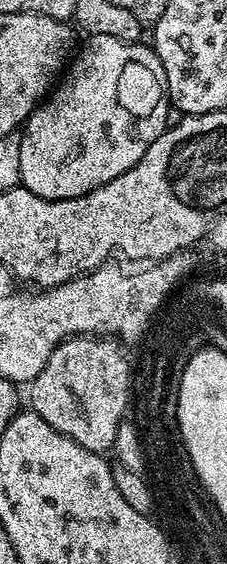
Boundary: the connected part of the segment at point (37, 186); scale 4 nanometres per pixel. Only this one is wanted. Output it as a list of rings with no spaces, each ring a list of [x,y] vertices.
[[[92,34],[86,41],[87,43],[84,46],[82,43],[78,47],[77,53],[70,59],[69,72],[64,73],[58,79],[53,92],[48,93],[47,97],[35,107],[34,112],[23,123],[21,133],[18,135],[19,181],[26,190],[33,192],[33,196],[41,196],[45,200],[69,200],[77,196],[85,196],[85,192],[93,192],[93,188],[101,188],[101,184],[109,184],[109,180],[113,180],[117,176],[121,176],[121,172],[133,168],[133,164],[137,164],[137,160],[141,160],[141,156],[145,156],[149,144],[153,144],[153,140],[157,140],[157,136],[161,136],[166,130],[165,114],[169,105],[167,77],[165,68],[161,68],[161,60],[155,54],[154,49],[150,45],[143,46],[144,44],[139,42],[113,40],[113,36]]]

